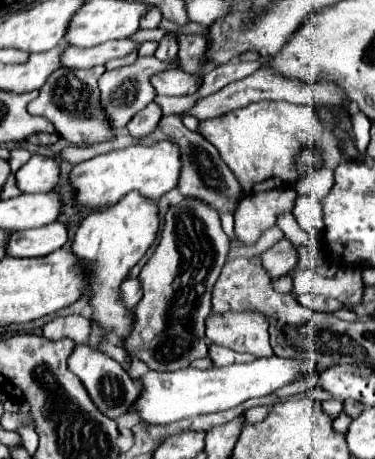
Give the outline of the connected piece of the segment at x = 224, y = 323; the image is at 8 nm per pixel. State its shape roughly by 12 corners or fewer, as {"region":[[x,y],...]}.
{"region":[[256,310],[212,314],[206,340],[272,356],[268,318]]}

